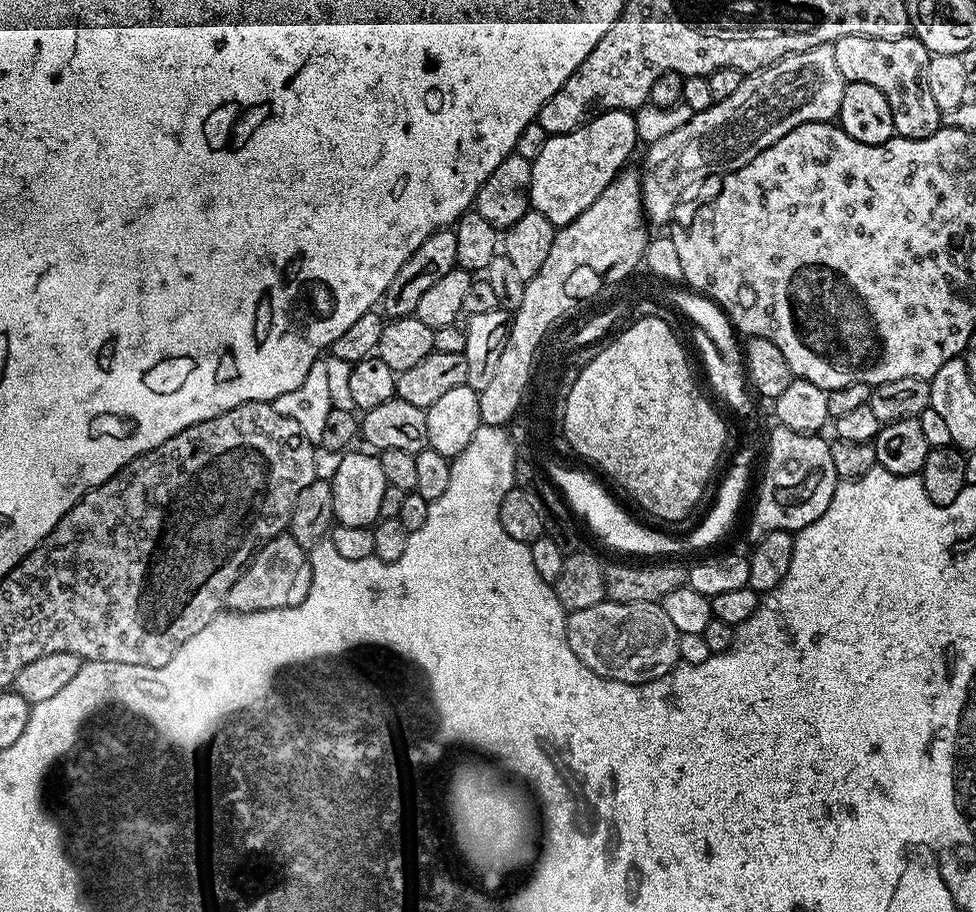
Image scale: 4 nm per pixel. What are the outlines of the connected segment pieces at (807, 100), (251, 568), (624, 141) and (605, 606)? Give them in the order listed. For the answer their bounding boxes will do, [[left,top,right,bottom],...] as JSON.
[[640,44,845,220],[227,534,308,612],[530,108,638,226],[566,598,680,684]]

